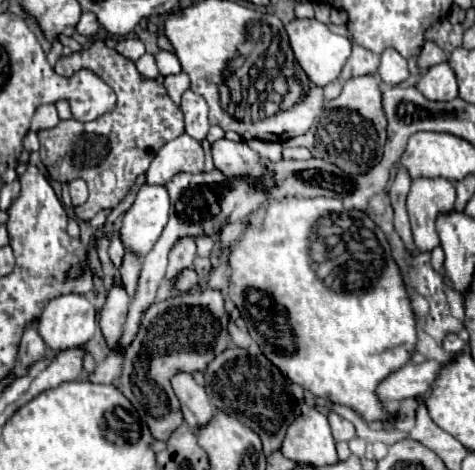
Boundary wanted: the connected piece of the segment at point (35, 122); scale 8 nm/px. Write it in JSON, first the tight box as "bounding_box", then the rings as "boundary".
{"bounding_box":[32,105,58,131],"boundary":[[[40,105],[32,117],[32,131],[40,131],[40,129],[50,129],[58,123],[58,113],[56,113],[56,105]]]}

